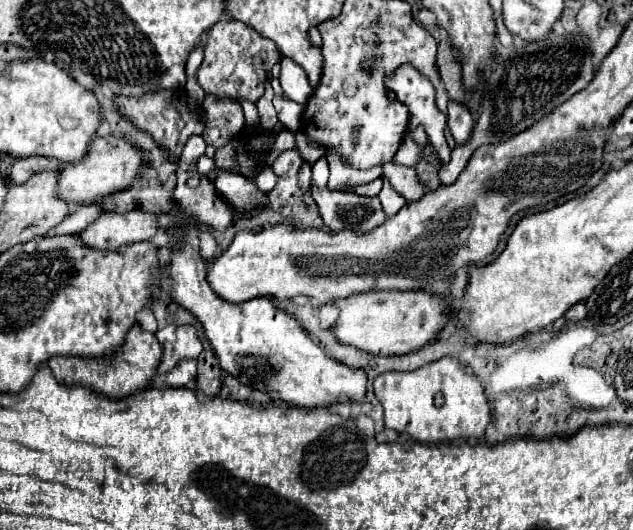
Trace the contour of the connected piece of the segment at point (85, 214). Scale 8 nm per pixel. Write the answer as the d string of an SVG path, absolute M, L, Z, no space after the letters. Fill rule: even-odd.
M68 205L68 207L70 207L70 213L64 217L62 223L56 225L56 229L52 227L52 231L48 231L48 237L70 235L70 231L78 233L102 215L102 209L96 205Z

